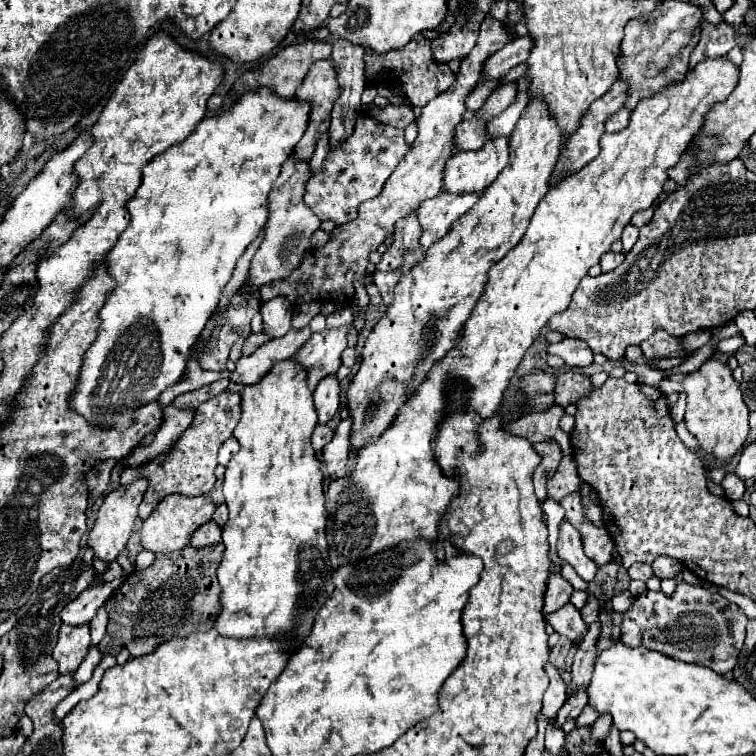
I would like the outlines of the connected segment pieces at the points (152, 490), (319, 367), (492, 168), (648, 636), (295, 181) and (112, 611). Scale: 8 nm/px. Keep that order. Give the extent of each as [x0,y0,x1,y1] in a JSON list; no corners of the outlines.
[[119,391,241,519],[293,325,353,391],[445,137,509,191],[621,583,747,675],[249,157,321,289],[99,543,223,657]]

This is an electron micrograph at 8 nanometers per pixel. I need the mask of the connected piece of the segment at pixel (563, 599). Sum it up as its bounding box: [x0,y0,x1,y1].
[543,575,573,615]

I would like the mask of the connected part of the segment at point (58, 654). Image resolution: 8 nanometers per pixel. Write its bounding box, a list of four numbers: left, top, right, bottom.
[53,625,91,673]

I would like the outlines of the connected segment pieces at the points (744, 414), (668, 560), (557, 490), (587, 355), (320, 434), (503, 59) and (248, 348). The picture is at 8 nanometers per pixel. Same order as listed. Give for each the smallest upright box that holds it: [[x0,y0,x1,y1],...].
[[683,359,749,461],[651,557,683,579],[547,455,581,501],[547,339,593,367],[311,425,333,453],[483,37,531,81],[243,333,271,355]]

